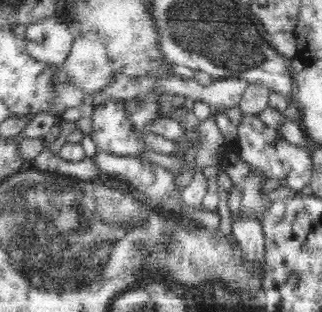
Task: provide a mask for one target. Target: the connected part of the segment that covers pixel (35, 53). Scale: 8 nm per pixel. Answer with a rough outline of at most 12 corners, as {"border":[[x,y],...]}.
{"border":[[56,18],[26,29],[26,52],[62,64],[76,33]]}

